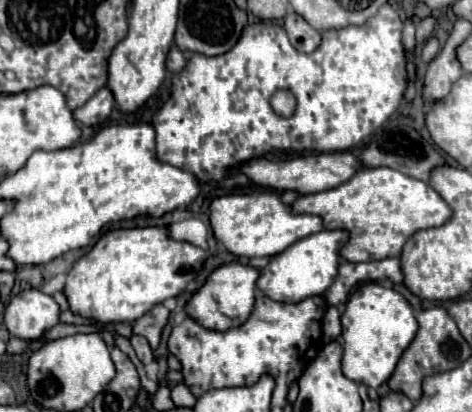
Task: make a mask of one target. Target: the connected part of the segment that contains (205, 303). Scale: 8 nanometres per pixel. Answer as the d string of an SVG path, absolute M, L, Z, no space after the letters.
M231 262L231 264L219 266L217 270L213 270L209 274L205 284L187 302L187 306L185 306L187 316L209 330L229 330L229 328L241 326L251 314L257 278L259 278L259 270L245 266L241 262Z

